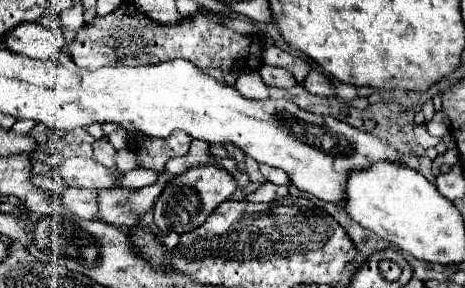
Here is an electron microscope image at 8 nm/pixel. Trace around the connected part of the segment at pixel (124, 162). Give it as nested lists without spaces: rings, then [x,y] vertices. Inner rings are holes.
[[[121,149],[121,151],[117,151],[117,155],[115,155],[115,167],[117,167],[119,171],[131,171],[131,169],[135,169],[135,167],[137,167],[135,151],[131,151],[131,149]]]

